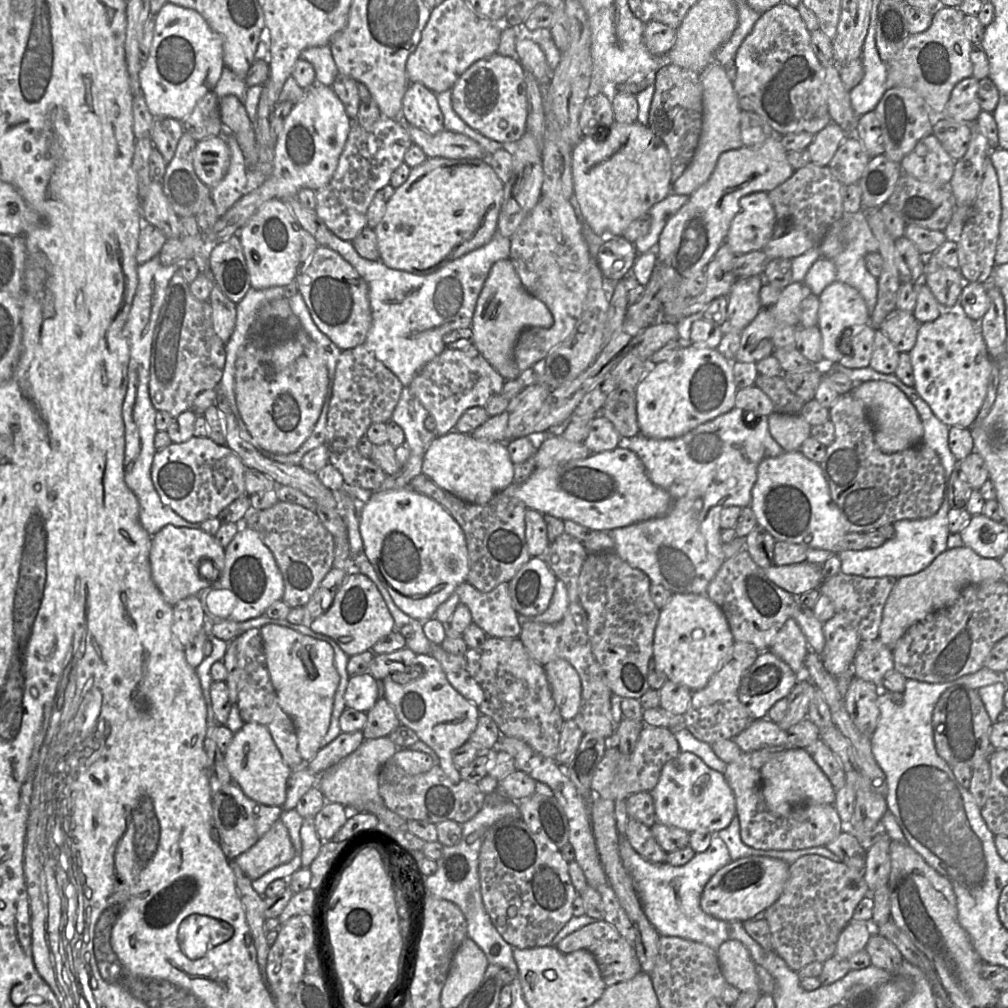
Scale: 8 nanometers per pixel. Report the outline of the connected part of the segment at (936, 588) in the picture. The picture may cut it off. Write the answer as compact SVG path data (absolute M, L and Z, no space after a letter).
M967 546L945 550L925 569L897 580L883 608L878 640L892 650L912 625L952 605L966 585L983 580L999 581L1003 575L1004 568L998 559L984 558Z

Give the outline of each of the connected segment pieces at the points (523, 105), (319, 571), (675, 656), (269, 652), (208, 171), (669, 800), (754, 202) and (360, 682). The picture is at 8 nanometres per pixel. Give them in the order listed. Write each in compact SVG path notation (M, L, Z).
M495 53L475 61L452 89L452 108L472 129L503 144L515 144L526 132L527 94L524 70L516 57Z
M278 501L264 510L250 510L243 525L257 531L273 553L284 581L282 600L290 608L307 604L334 560L334 537L317 514L301 505Z
M673 593L668 603L660 609L660 616L654 632L653 658L658 669L678 685L697 691L707 686L718 672L734 645L735 639L723 611L706 594Z
M276 624L260 627L266 666L281 709L293 721L298 752L304 764L319 751L331 719L340 677L334 665L334 651L325 641Z
M220 136L198 141L194 151L193 166L197 177L210 189L225 177L230 165L230 150Z
M680 752L662 768L659 781L650 791L657 823L677 827L689 833L710 831L717 833L727 828L736 815L736 802L724 774L711 769L691 752Z
M767 192L743 196L725 243L736 256L762 250L772 237L775 217Z
M369 673L354 675L349 678L344 694L347 708L367 712L380 697L383 697L382 681L377 681Z

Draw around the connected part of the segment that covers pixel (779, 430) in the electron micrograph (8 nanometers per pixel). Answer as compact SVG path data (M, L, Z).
M774 411L768 416L769 431L784 451L800 451L803 442L811 436L812 426L800 414Z

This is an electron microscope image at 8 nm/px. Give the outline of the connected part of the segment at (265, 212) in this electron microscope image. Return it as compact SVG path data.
M277 199L262 204L236 236L242 245L251 288L256 290L284 287L295 281L301 267L319 246L316 239L300 226L285 201Z

